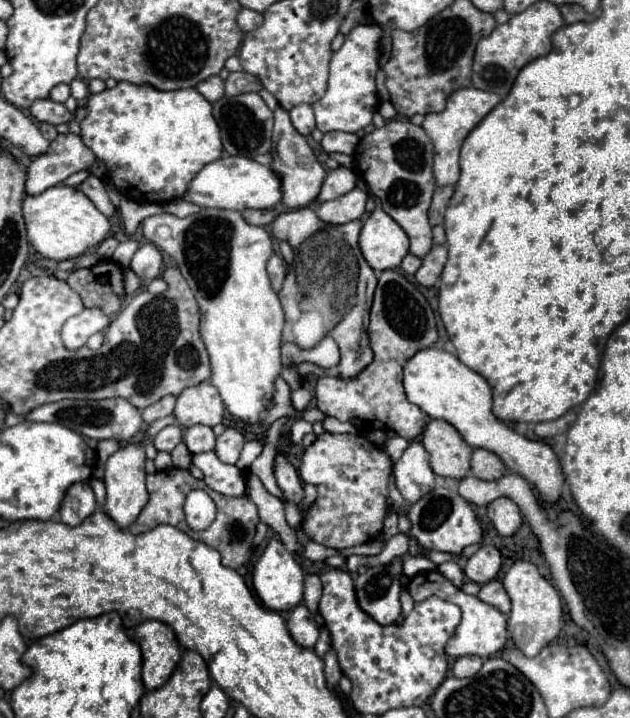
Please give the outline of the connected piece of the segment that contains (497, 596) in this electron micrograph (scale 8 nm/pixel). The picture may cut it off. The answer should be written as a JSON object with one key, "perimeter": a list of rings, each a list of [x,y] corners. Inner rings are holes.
{"perimeter":[[[490,581],[490,583],[482,585],[478,597],[480,597],[484,603],[488,603],[488,605],[496,607],[498,611],[502,611],[504,615],[510,613],[510,599],[508,599],[508,593],[504,591],[504,587],[502,587],[500,581]]]}

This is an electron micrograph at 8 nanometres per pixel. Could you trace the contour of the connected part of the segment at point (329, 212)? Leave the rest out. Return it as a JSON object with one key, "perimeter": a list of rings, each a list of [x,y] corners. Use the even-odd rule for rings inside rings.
{"perimeter":[[[354,187],[350,193],[344,193],[338,199],[320,203],[316,213],[324,223],[332,223],[332,225],[348,223],[348,221],[364,217],[366,199],[368,199],[368,193],[360,187]]]}

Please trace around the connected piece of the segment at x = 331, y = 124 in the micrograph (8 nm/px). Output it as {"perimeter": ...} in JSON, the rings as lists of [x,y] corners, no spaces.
{"perimeter":[[[356,25],[348,35],[344,45],[334,53],[330,61],[330,77],[326,95],[312,105],[316,115],[316,127],[322,133],[328,131],[344,131],[356,133],[372,123],[372,115],[378,109],[376,97],[376,71],[378,71],[378,57],[380,57],[380,39],[386,31],[380,25]]]}

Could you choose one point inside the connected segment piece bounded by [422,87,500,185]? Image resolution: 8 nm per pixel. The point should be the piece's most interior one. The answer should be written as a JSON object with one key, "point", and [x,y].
{"point":[467,107]}

